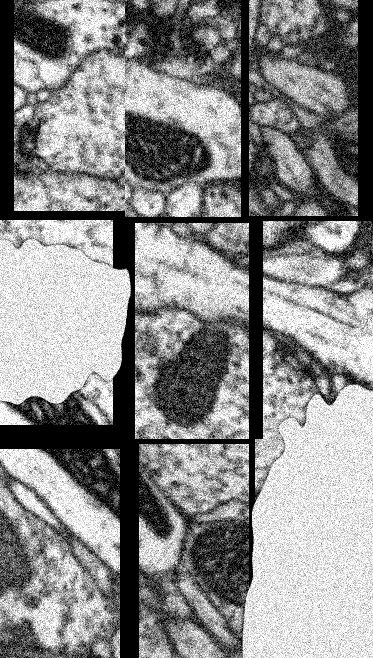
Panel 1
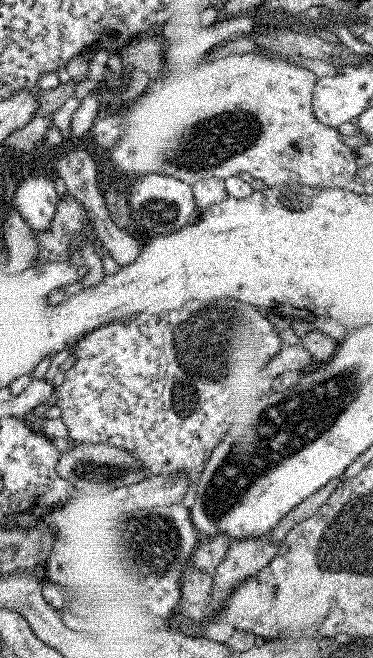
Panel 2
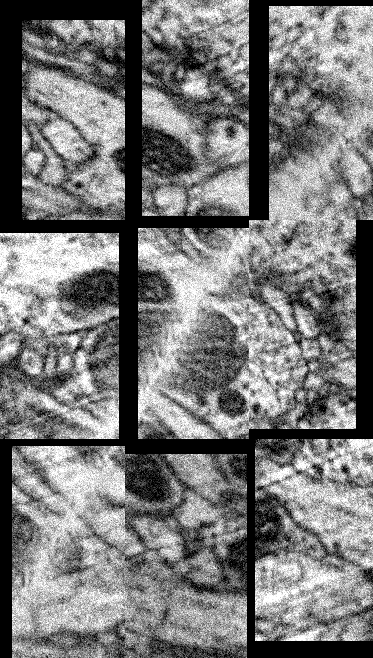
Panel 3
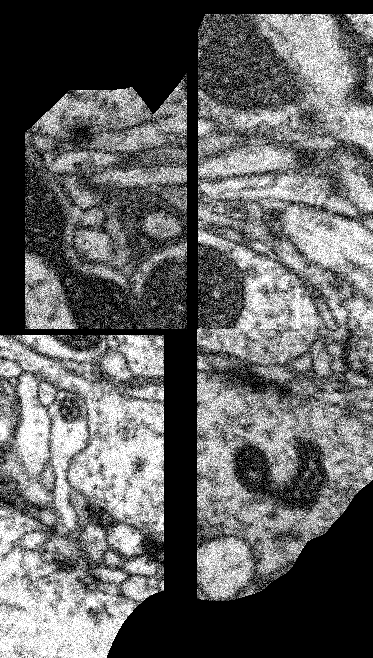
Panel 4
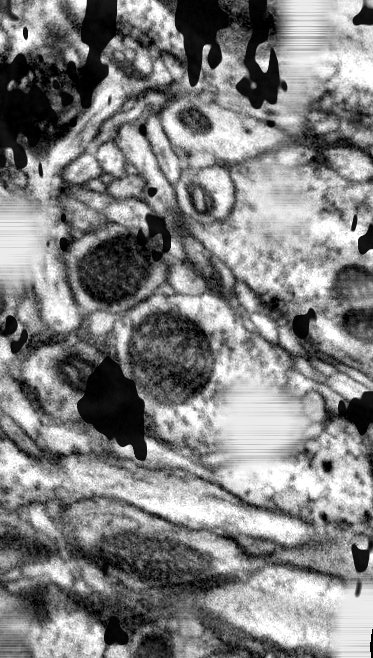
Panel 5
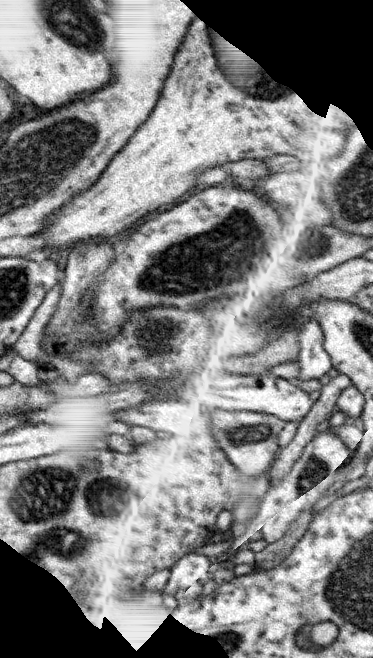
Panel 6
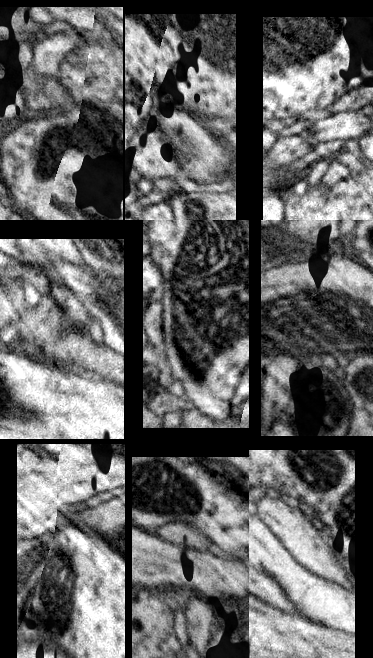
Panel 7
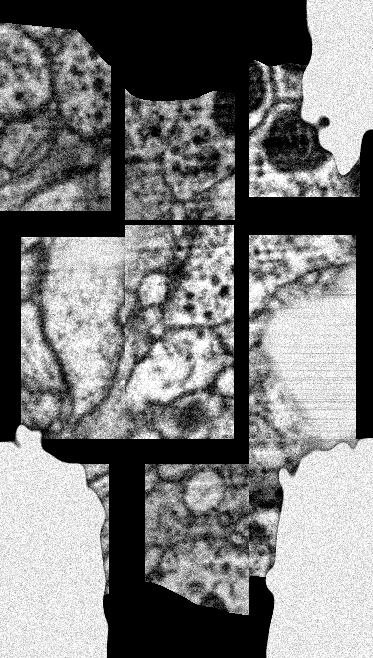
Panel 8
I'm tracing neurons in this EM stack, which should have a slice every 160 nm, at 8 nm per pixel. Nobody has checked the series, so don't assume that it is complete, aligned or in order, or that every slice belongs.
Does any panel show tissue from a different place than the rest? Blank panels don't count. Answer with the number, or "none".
8

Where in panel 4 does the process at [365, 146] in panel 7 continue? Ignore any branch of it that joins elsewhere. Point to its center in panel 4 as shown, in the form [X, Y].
[129, 541]

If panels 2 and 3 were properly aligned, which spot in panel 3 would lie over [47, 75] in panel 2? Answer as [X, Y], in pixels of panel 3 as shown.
[335, 77]

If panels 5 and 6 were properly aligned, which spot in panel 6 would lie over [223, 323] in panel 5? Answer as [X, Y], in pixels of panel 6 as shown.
[153, 390]

